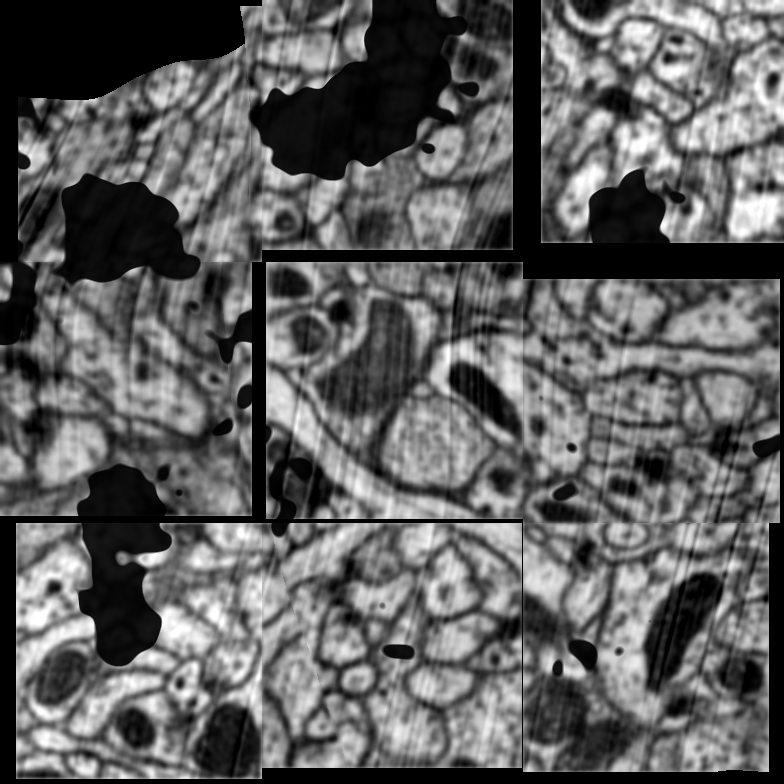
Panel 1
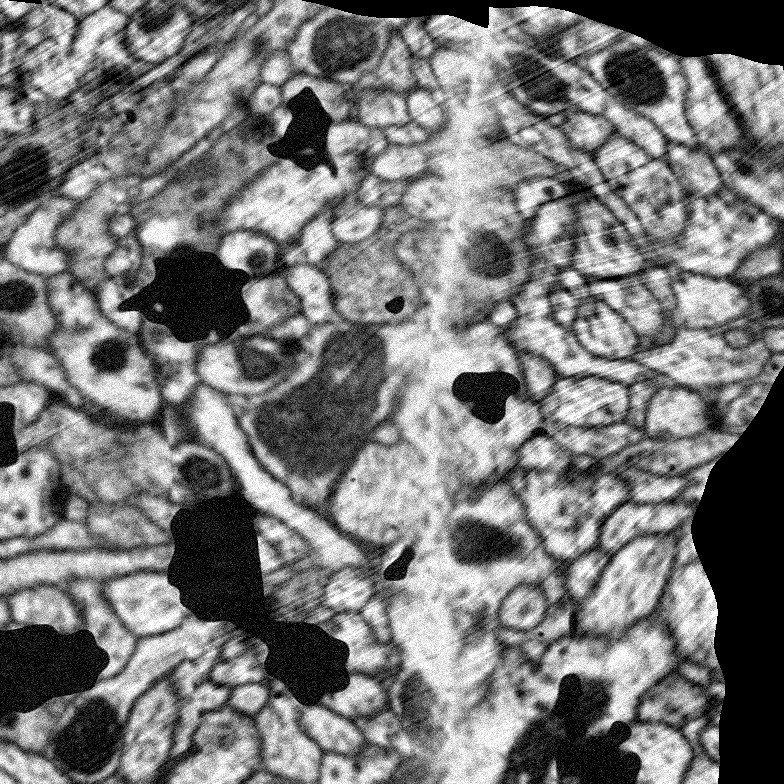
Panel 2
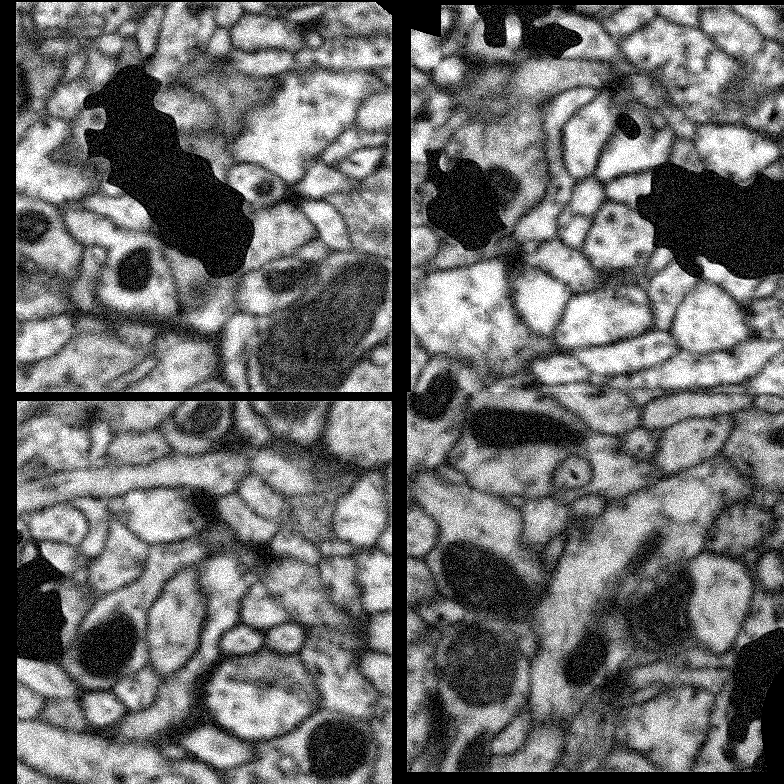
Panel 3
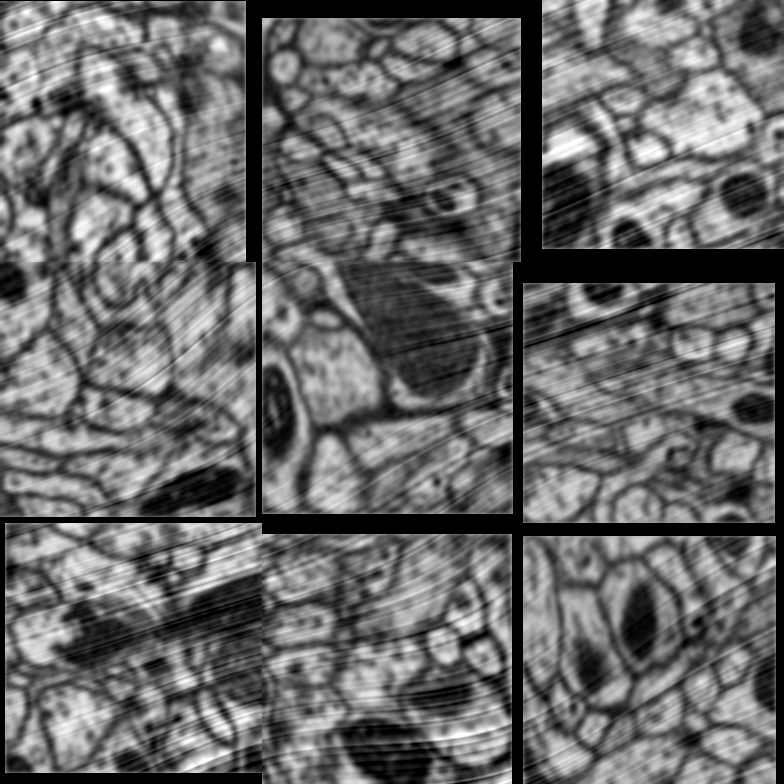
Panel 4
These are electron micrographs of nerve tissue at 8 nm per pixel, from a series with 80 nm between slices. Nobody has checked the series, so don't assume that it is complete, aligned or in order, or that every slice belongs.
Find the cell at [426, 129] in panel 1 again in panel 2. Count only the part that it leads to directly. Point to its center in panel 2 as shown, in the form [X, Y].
[376, 193]

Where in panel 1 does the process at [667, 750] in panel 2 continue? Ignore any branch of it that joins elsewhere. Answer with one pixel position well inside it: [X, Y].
[760, 626]

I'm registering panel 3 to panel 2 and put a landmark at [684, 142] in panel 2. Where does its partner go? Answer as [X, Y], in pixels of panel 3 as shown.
[727, 10]

